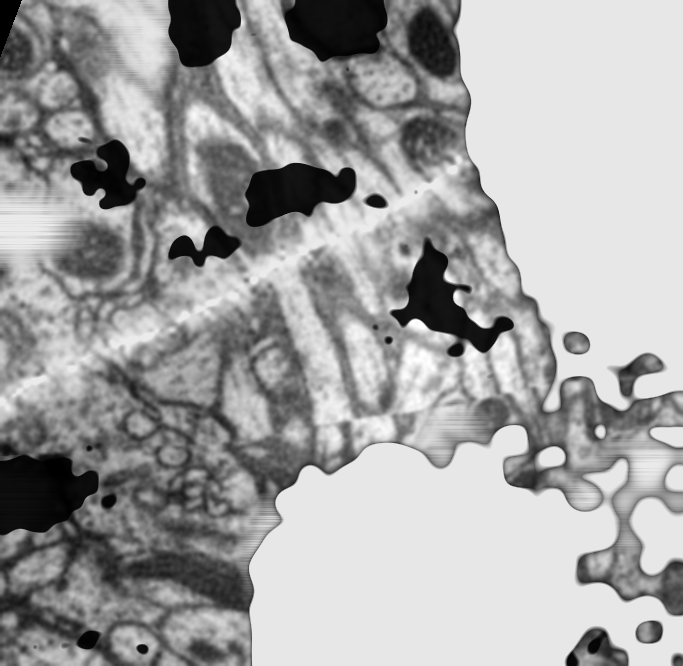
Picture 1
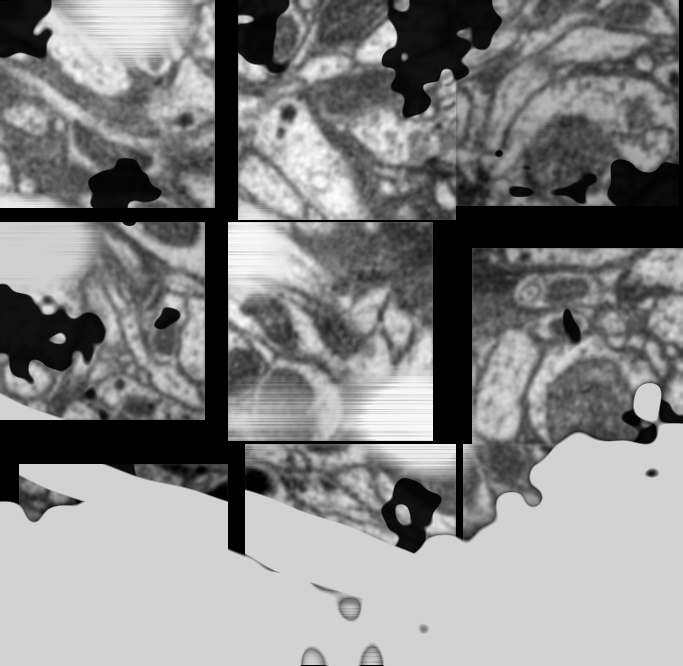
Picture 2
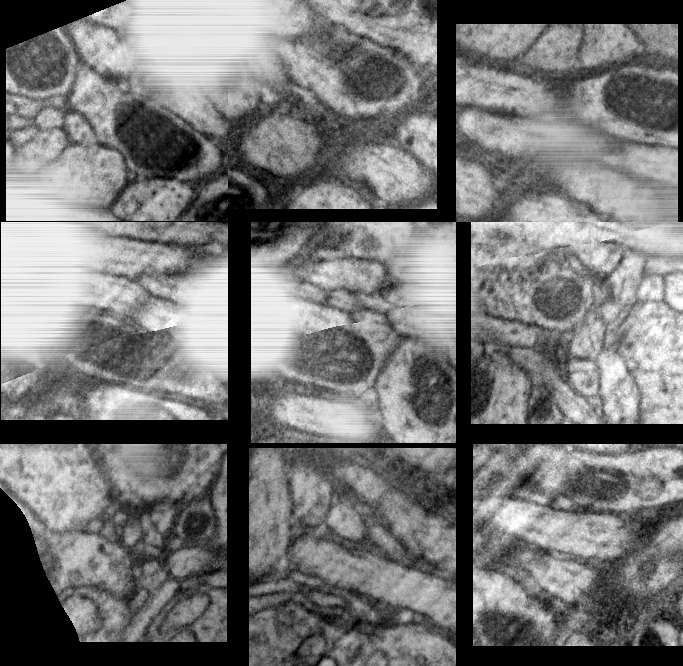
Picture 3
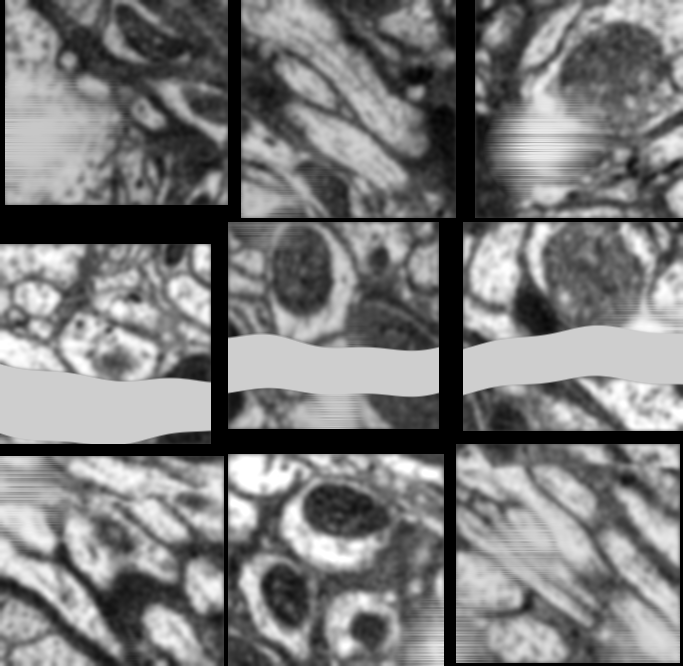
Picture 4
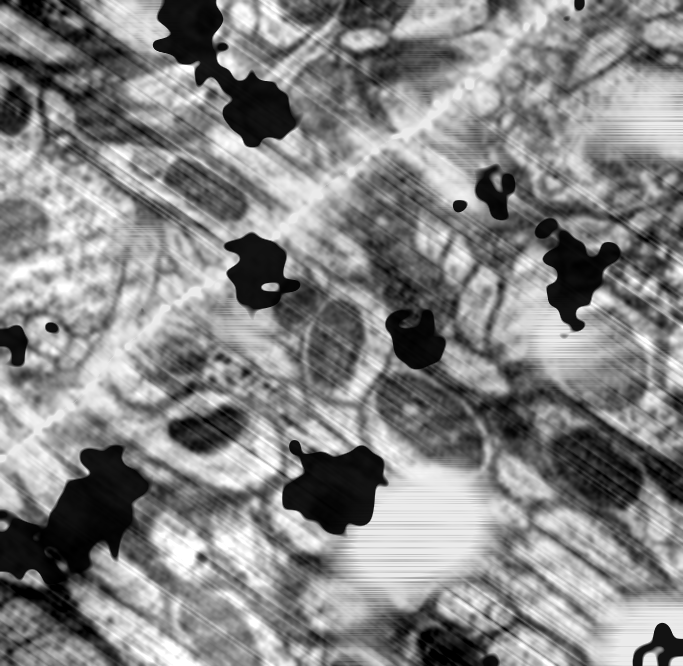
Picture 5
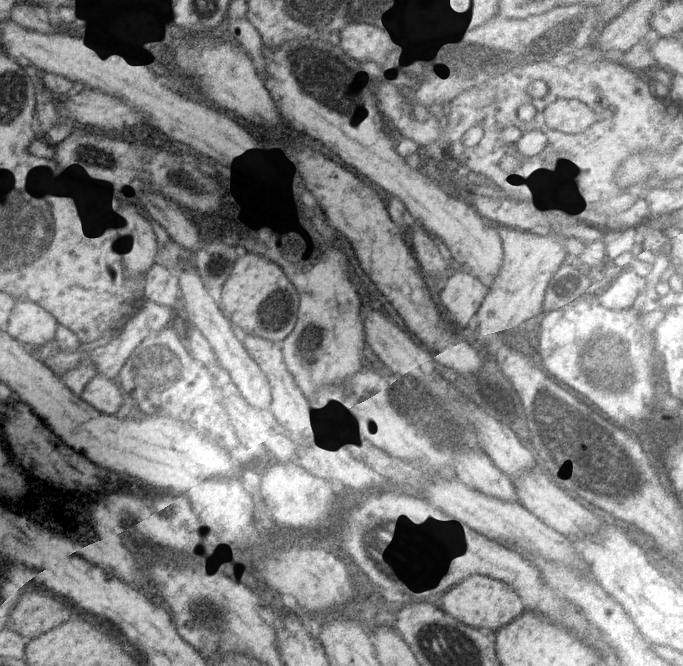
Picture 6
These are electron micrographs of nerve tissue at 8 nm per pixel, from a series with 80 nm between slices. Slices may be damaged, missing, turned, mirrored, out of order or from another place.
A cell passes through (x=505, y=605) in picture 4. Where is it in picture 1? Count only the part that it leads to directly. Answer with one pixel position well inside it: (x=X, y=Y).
(x=379, y=78)

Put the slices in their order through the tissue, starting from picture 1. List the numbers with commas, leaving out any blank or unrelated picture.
1, 6, 3, 5, 2, 4

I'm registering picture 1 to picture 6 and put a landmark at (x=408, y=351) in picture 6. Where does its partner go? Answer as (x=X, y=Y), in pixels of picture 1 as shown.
(x=346, y=332)

